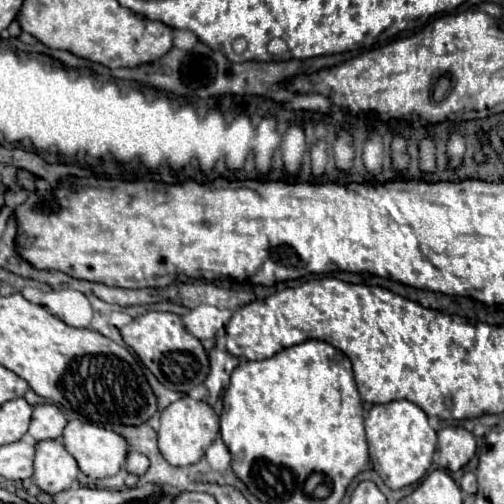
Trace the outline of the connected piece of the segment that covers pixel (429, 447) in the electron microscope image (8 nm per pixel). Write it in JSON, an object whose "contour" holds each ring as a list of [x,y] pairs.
{"contour":[[[409,400],[375,404],[365,418],[365,432],[371,462],[391,490],[399,490],[421,480],[429,470],[437,446],[437,432],[429,426],[427,414],[417,404]]]}

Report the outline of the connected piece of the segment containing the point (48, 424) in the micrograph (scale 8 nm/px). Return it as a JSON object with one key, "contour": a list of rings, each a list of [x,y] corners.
{"contour":[[[37,404],[37,406],[33,406],[33,418],[31,418],[29,434],[37,442],[61,438],[65,426],[67,426],[67,418],[55,404]]]}

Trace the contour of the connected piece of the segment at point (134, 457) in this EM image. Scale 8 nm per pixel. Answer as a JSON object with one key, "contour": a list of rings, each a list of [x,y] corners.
{"contour":[[[129,452],[127,454],[127,464],[125,464],[125,470],[131,472],[131,474],[145,474],[149,468],[149,462],[147,462],[147,456],[145,454],[139,454],[139,452]]]}

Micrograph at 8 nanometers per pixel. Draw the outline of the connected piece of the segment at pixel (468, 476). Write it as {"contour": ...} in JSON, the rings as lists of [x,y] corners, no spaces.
{"contour":[[[465,472],[463,478],[461,478],[461,484],[459,484],[459,486],[461,486],[461,490],[467,492],[467,494],[477,492],[477,474],[475,472]]]}

